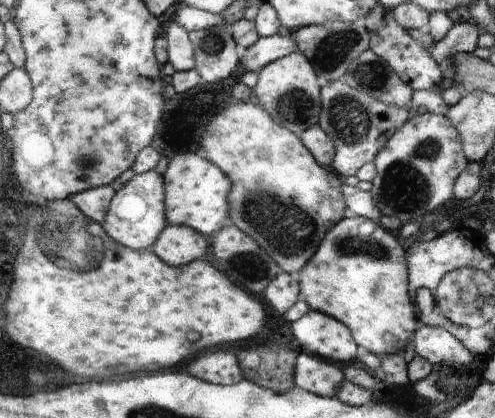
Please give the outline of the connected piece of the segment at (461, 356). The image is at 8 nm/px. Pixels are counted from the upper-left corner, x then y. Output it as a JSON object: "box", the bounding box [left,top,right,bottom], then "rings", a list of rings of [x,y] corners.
{"box":[413,325,472,366],"rings":[[[422,325],[413,338],[414,350],[418,356],[433,365],[452,361],[468,366],[472,354],[455,335],[440,327]]]}

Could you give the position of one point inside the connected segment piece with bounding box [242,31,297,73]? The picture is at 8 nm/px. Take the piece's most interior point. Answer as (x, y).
(265, 50)

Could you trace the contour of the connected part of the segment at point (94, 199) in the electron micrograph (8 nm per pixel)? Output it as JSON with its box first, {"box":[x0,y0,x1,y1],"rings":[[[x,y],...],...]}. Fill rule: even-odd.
{"box":[72,185,118,225],"rings":[[[112,185],[100,186],[81,192],[72,198],[92,220],[104,225],[118,191]]]}

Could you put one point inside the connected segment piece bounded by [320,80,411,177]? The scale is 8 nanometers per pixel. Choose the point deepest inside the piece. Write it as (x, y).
(360, 126)

